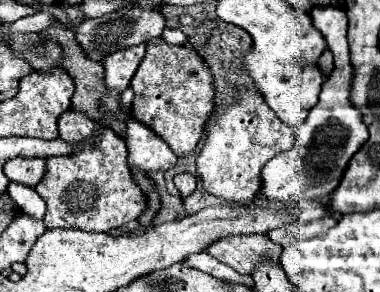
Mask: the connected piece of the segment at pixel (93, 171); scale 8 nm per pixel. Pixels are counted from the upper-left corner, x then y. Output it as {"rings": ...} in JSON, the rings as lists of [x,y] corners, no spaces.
{"rings":[[[66,110],[58,118],[58,128],[64,142],[74,144],[80,140],[92,140],[92,136],[96,136],[96,142],[76,154],[46,158],[46,174],[34,188],[46,202],[46,228],[108,232],[128,224],[130,220],[136,220],[146,210],[146,196],[140,186],[136,188],[136,180],[126,164],[128,150],[124,140],[116,136],[114,130],[98,126],[96,120],[86,118],[86,114],[80,110]]]}

